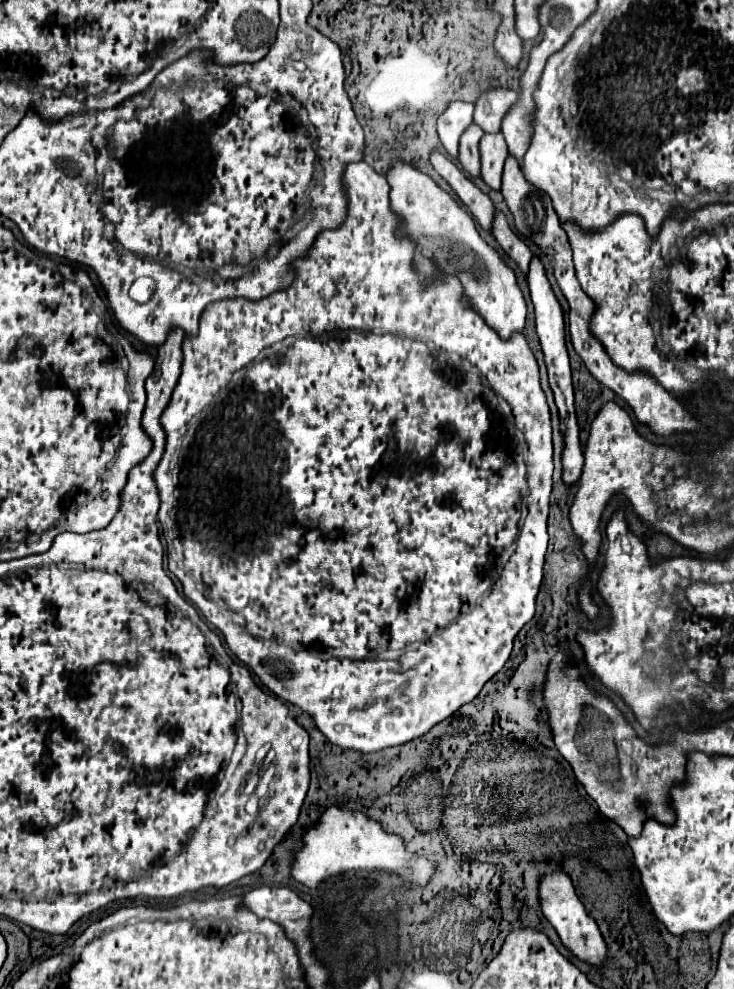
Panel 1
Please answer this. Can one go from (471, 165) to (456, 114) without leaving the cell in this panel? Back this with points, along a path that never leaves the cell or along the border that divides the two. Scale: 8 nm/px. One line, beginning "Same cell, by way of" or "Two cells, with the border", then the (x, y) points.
Two cells, with the border (456, 159), (459, 151), (460, 137), (464, 134), (464, 131), (467, 130), (469, 126), (471, 126), (473, 122)

